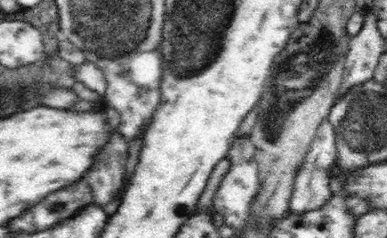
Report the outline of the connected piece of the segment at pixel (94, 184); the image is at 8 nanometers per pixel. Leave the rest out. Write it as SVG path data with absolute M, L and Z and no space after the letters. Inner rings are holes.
M113 133L111 143L101 151L97 163L87 175L87 183L93 191L93 203L99 207L109 205L117 191L123 187L127 157L127 143L119 133Z

